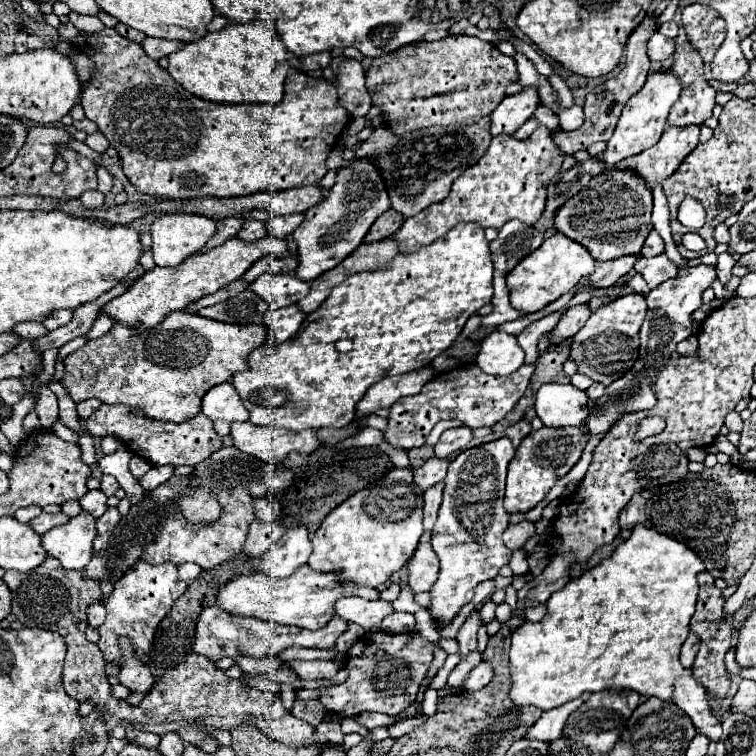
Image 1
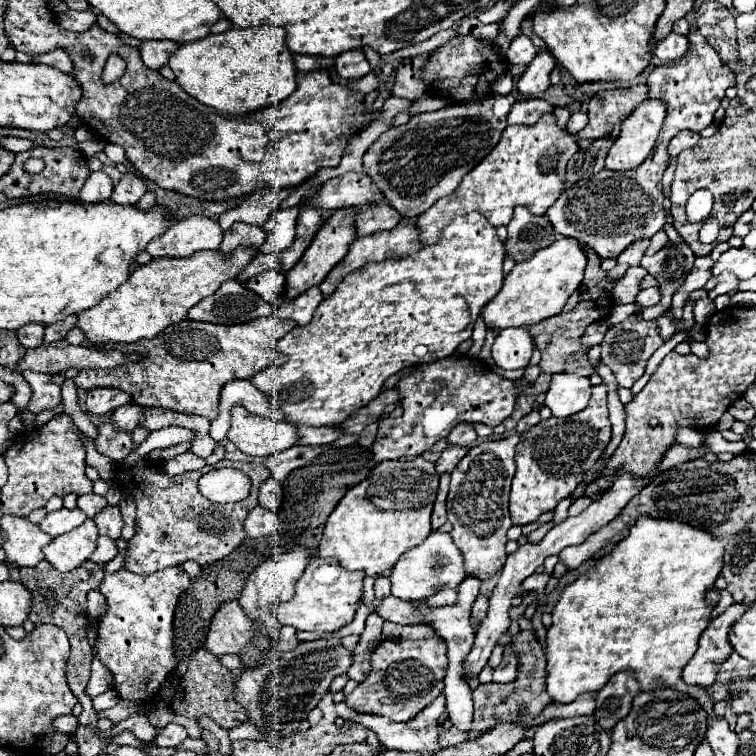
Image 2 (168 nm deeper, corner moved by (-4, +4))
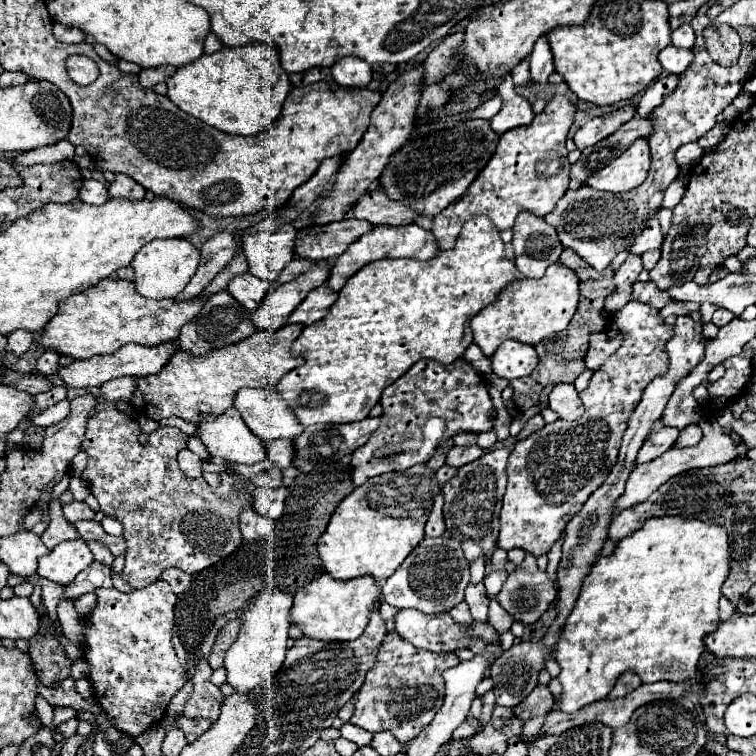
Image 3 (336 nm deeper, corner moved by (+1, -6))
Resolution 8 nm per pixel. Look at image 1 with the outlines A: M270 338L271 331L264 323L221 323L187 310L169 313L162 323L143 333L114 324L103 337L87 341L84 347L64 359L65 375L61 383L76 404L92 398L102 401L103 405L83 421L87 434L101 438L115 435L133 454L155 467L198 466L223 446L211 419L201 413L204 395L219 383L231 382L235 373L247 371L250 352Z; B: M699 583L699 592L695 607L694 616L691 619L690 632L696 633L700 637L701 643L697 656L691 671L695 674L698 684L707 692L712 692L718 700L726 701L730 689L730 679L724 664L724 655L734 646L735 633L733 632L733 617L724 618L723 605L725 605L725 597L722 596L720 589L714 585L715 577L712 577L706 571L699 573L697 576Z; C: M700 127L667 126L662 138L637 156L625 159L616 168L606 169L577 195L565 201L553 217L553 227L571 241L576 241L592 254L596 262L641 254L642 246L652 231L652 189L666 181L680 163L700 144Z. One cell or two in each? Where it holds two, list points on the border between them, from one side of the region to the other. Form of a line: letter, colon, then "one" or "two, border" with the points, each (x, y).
A: two, border (103, 404), (128, 404), (153, 418), (171, 422), (187, 420), (196, 416), (200, 411)
B: one
C: two, border (616, 168), (626, 167), (633, 169), (651, 190)

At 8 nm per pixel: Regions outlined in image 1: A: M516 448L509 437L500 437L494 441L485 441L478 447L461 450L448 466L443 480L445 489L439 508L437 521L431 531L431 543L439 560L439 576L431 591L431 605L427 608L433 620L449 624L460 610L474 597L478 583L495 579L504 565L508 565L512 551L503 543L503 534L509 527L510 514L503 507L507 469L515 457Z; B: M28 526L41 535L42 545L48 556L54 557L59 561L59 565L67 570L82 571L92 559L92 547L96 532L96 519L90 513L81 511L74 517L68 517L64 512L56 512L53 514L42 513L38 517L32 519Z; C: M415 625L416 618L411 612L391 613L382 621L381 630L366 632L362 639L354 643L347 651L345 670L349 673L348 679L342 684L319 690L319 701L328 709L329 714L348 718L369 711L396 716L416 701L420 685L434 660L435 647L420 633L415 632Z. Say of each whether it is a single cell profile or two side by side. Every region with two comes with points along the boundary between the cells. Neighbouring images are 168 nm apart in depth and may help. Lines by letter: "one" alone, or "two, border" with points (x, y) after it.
A: one
B: two, border (70, 520), (50, 528), (41, 536)
C: two, border (381, 630), (394, 633), (414, 632)

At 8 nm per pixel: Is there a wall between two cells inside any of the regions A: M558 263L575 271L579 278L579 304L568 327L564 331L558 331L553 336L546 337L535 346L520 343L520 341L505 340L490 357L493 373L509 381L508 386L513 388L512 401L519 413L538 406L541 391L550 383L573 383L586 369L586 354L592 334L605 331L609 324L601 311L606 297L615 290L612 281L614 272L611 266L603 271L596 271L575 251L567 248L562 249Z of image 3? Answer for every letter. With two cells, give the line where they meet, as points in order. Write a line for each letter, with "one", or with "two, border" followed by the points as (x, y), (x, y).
A: two, border (534, 346), (539, 358), (536, 366), (527, 376), (512, 379), (509, 382)

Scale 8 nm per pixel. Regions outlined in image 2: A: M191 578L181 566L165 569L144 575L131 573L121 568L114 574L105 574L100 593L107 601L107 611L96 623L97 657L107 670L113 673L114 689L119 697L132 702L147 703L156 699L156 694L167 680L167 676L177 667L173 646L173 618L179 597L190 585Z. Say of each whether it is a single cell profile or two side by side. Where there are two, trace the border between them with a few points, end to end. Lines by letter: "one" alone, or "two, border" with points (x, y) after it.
A: one

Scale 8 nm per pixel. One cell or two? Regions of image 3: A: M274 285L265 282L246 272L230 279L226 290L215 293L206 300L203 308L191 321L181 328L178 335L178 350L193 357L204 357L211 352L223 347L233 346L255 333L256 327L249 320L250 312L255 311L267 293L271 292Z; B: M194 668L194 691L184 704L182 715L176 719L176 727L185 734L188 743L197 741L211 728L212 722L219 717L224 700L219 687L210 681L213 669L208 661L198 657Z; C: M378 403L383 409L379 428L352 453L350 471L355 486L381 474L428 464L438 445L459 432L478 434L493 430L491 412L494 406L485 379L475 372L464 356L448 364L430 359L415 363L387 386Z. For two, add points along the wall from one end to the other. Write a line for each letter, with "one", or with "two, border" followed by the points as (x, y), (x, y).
A: two, border (225, 290), (237, 301), (249, 312)
B: two, border (182, 715), (204, 717), (211, 722)
C: one

